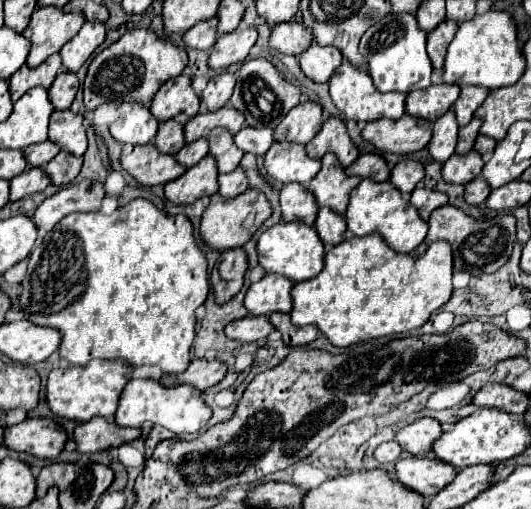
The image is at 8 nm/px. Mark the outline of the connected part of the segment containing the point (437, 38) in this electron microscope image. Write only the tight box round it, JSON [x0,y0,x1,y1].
[427,20,457,70]

